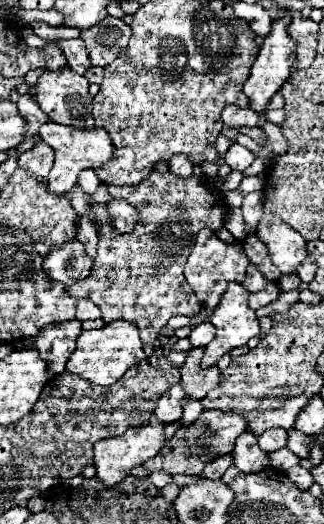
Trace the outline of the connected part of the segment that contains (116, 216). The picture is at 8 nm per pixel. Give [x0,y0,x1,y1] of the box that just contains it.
[108,200,138,232]

